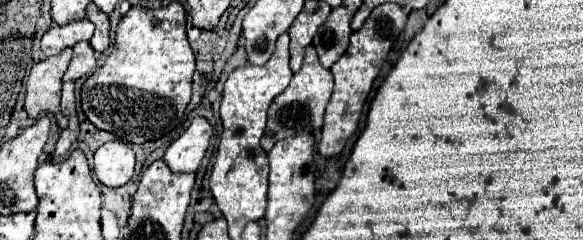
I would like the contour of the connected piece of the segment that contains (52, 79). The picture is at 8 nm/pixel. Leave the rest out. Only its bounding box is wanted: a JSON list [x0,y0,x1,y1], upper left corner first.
[25,49,71,127]

